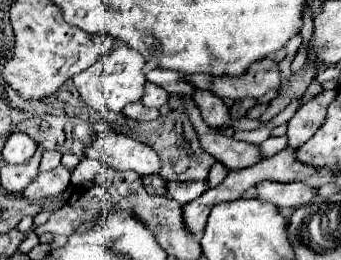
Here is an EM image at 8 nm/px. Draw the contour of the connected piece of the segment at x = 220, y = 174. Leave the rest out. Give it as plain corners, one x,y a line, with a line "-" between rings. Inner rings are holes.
214,163
214,167
210,169
210,175
208,175
208,181
210,181
210,187
214,187
214,185
218,185
218,183
222,183
224,181
224,177
228,175
228,169
222,165
222,163

